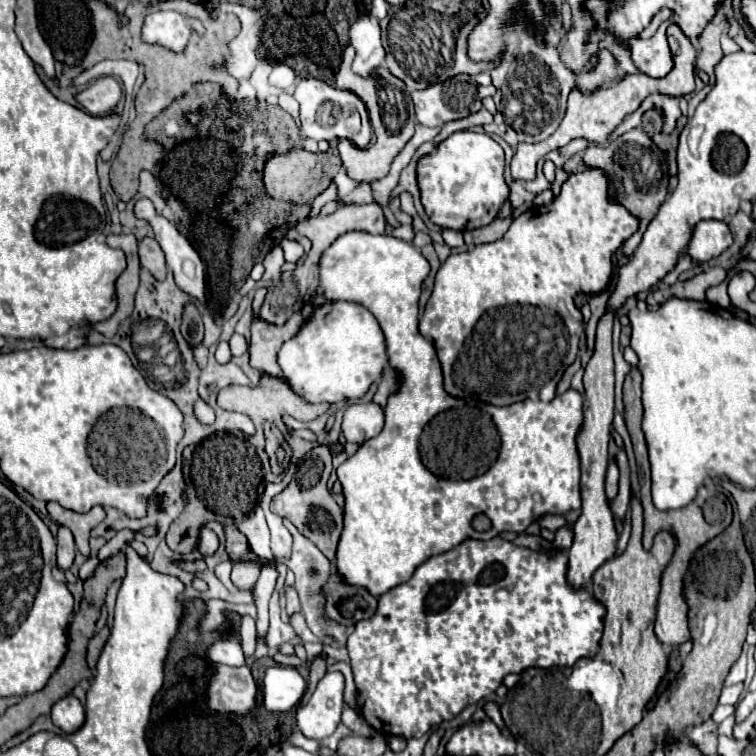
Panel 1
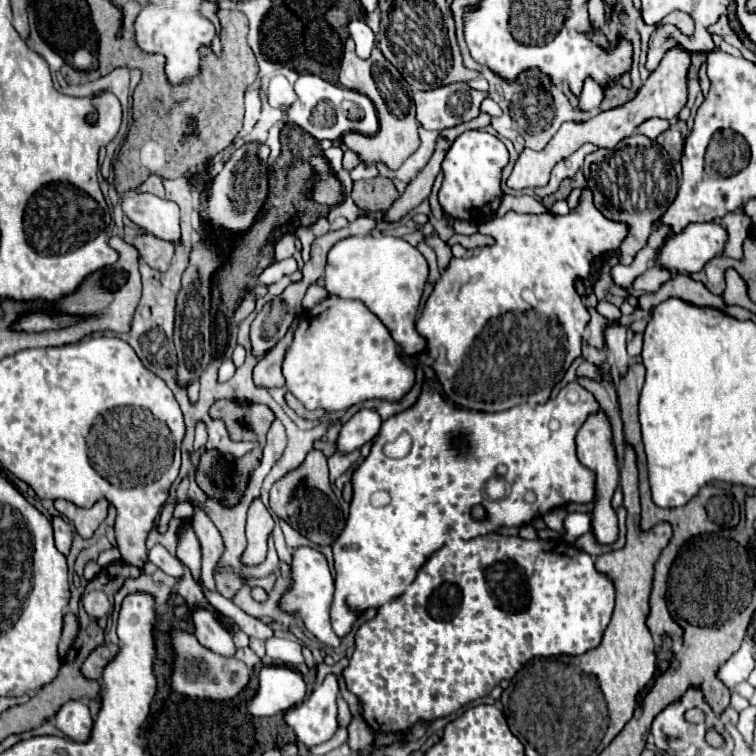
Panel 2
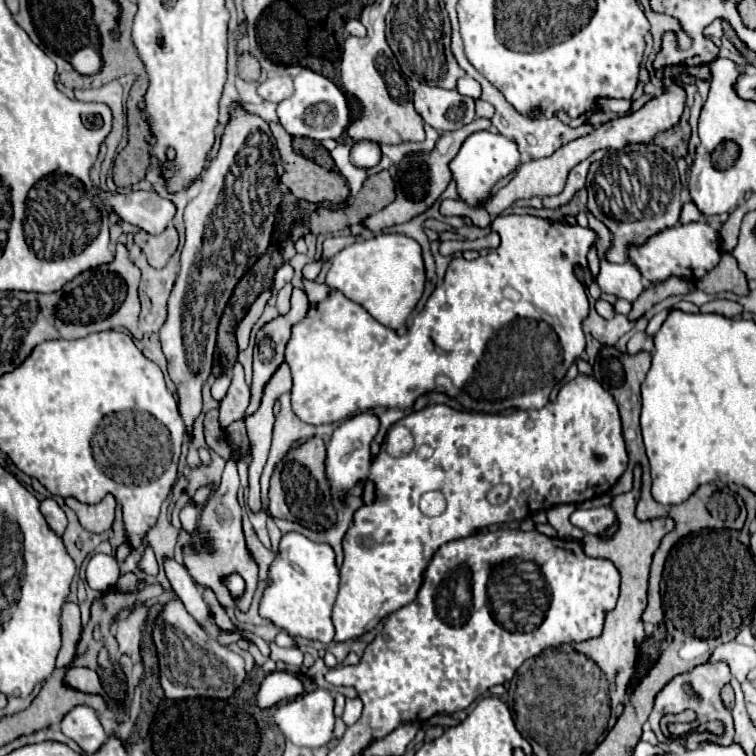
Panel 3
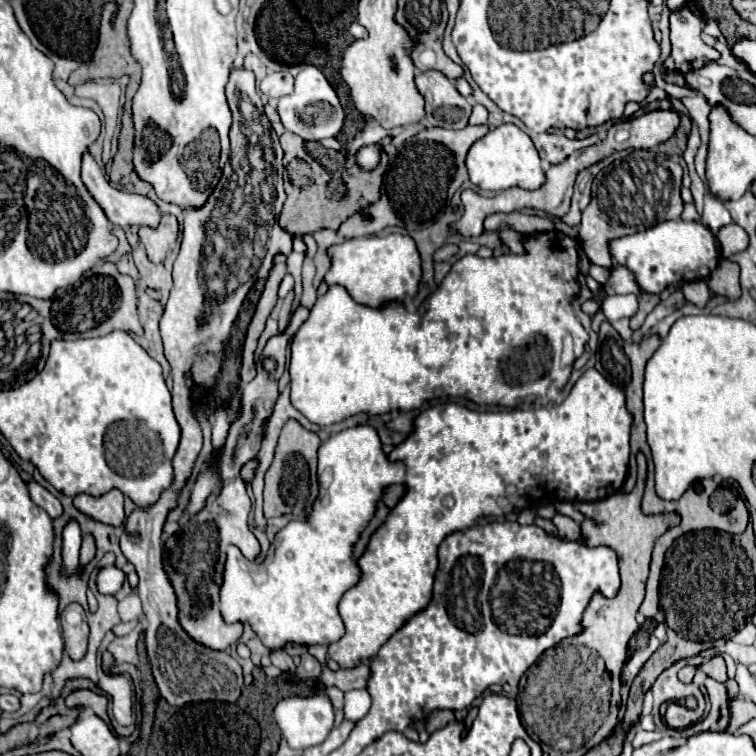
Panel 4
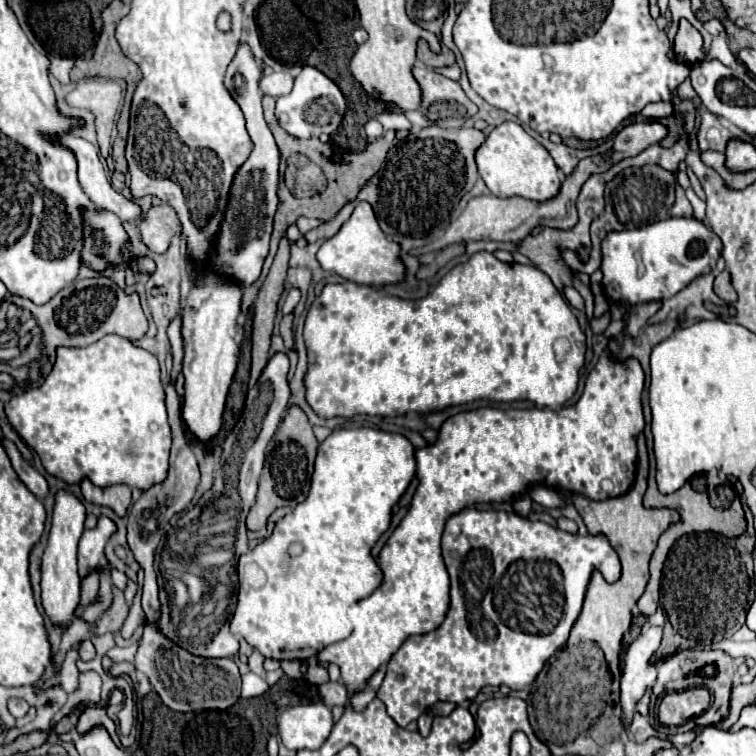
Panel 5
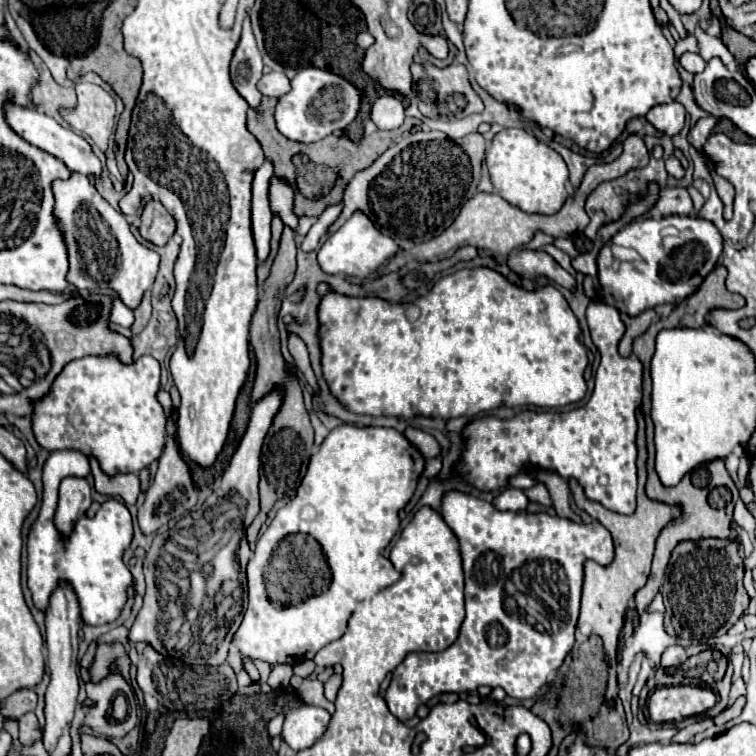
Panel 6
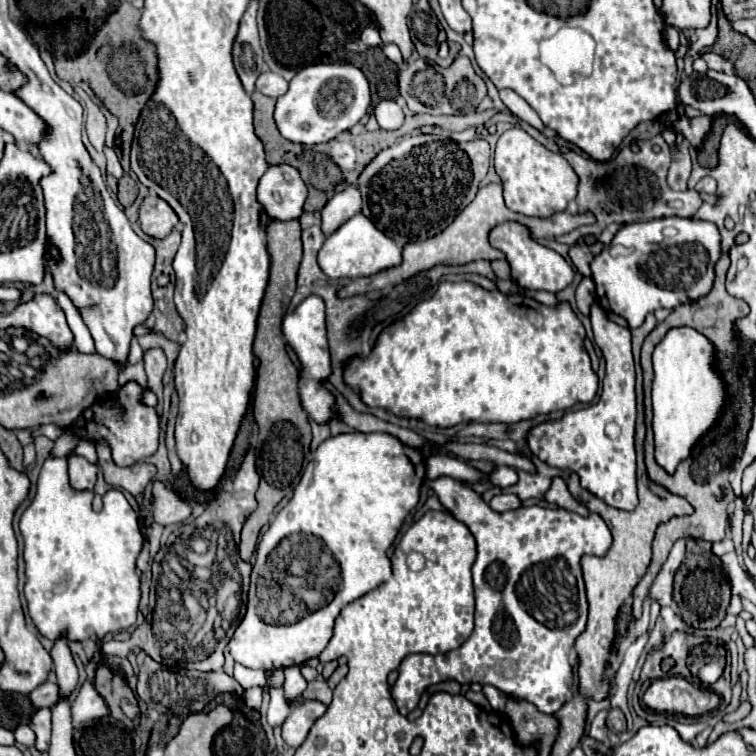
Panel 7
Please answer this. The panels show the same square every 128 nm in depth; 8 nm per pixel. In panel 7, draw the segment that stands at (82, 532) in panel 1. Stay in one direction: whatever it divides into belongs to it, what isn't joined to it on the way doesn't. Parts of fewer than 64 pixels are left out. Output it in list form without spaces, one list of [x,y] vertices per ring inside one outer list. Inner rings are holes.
[[[104,442],[96,444],[96,452],[98,452],[98,464],[100,464],[100,470],[104,474],[106,484],[110,484],[114,488],[122,488],[122,490],[130,492],[132,496],[144,492],[148,482],[156,476],[156,466],[146,464],[146,462],[138,462],[138,464],[128,466],[128,468],[116,466],[112,462],[110,450]]]

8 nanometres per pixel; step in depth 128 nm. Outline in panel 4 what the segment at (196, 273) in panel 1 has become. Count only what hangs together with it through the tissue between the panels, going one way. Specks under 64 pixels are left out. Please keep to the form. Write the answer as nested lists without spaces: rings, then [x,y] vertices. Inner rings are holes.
[[[88,152],[82,158],[82,182],[86,184],[94,200],[102,206],[102,210],[106,212],[112,224],[118,224],[122,228],[128,226],[158,228],[162,216],[160,206],[148,196],[130,194],[112,188],[106,176],[102,174],[100,166],[94,162],[94,158]]]

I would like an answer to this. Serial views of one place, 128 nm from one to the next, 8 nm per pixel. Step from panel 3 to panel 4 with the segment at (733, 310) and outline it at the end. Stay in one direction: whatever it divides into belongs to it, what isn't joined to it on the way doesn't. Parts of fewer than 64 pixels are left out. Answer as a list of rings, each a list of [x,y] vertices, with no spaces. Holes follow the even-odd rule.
[[[694,280],[694,282],[684,282],[682,284],[682,292],[684,298],[692,304],[696,304],[698,308],[704,308],[708,302],[709,288],[704,288],[702,280]]]

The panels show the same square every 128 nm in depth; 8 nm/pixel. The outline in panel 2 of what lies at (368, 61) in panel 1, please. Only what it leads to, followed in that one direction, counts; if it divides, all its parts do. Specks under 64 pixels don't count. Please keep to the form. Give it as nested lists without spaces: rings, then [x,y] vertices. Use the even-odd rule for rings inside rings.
[[[354,20],[348,24],[350,28],[350,38],[356,42],[356,54],[360,58],[368,58],[372,48],[376,46],[376,36],[374,32],[368,28],[368,24],[364,20]]]

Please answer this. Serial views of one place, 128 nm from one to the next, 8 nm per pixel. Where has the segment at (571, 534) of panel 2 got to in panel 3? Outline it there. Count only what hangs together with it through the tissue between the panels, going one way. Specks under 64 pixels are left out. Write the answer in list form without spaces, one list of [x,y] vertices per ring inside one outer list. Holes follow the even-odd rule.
[[[600,506],[590,509],[576,508],[572,512],[570,520],[584,534],[600,534],[600,532],[604,532],[616,520],[616,514],[612,512],[610,506]]]

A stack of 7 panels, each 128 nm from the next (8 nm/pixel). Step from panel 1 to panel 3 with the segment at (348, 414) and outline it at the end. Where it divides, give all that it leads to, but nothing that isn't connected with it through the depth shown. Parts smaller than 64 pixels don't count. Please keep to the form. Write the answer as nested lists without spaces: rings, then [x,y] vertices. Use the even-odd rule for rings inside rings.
[[[364,412],[364,414],[356,414],[352,418],[344,420],[332,432],[332,438],[330,438],[328,450],[326,450],[326,476],[328,476],[332,492],[342,494],[348,488],[352,488],[354,484],[358,484],[360,478],[366,478],[368,466],[370,466],[370,442],[374,440],[378,428],[380,428],[378,416],[372,412]]]

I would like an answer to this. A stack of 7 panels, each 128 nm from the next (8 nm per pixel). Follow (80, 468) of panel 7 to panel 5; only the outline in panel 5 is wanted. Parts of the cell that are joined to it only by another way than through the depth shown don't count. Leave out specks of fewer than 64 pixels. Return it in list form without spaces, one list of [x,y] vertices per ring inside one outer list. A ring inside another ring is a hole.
[[[60,492],[56,496],[54,506],[54,518],[52,518],[52,532],[48,546],[42,556],[42,604],[46,614],[52,622],[66,626],[70,620],[74,620],[74,608],[80,600],[80,576],[78,576],[78,564],[76,564],[76,552],[78,542],[84,532],[84,520],[86,510],[80,500],[76,500],[68,492]]]

